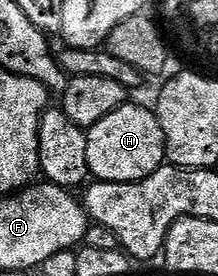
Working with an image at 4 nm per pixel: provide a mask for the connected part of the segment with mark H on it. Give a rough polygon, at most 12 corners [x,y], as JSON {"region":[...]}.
{"region":[[127,103],[86,134],[94,181],[132,183],[166,161],[153,108]]}

